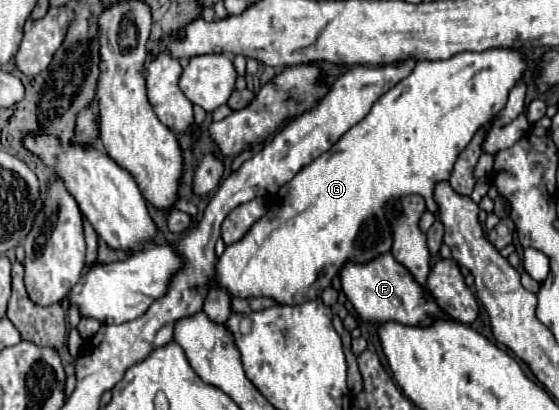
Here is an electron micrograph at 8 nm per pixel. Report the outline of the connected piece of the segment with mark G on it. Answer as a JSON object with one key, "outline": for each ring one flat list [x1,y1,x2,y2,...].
{"outline":[[508,48,484,52,462,52,446,60,422,60,414,70,388,90,370,114,352,126,328,152,304,166,274,196,264,218,256,220,242,240,224,248,216,258,210,288,222,288,238,298,272,298,278,304,300,304,320,298,338,272,348,264,368,264,392,250,392,230,384,216,384,206,392,198,418,194,426,200,426,210,436,214,434,184,448,180,458,154,472,136,504,108,510,88,526,70,524,56]]}

